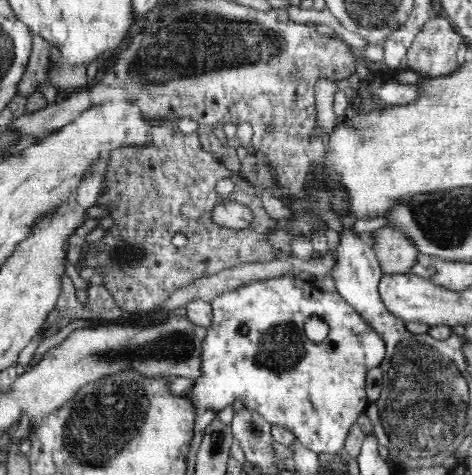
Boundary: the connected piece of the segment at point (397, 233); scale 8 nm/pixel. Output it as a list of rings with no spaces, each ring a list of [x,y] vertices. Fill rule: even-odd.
[[[381,227],[373,231],[373,251],[384,273],[410,273],[411,266],[417,262],[419,250],[399,229]]]

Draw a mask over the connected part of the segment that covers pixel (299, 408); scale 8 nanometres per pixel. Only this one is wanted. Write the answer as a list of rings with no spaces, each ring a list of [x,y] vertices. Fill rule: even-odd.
[[[285,273],[284,276],[268,277],[249,282],[234,290],[215,296],[210,303],[213,310],[212,322],[211,326],[207,328],[205,338],[201,341],[201,348],[203,350],[202,378],[195,380],[193,388],[185,393],[184,397],[188,397],[194,401],[196,409],[214,410],[216,413],[226,408],[228,404],[233,404],[234,400],[242,400],[244,406],[262,415],[270,424],[291,430],[298,442],[303,443],[306,448],[309,448],[312,452],[316,452],[320,457],[342,453],[350,428],[357,423],[356,420],[360,418],[360,414],[364,413],[370,404],[366,397],[366,374],[368,374],[368,370],[376,368],[376,365],[384,361],[385,358],[384,342],[381,342],[380,335],[376,334],[376,331],[372,330],[372,327],[368,326],[368,323],[360,318],[356,309],[350,306],[350,303],[346,302],[336,290],[332,292],[320,290],[313,280],[301,280],[294,273]],[[312,317],[321,318],[329,324],[328,336],[322,342],[318,342],[318,344],[312,342],[312,340],[308,340],[306,334],[304,334],[304,322]],[[244,324],[248,328],[248,332],[246,335],[240,335],[238,330]]]

